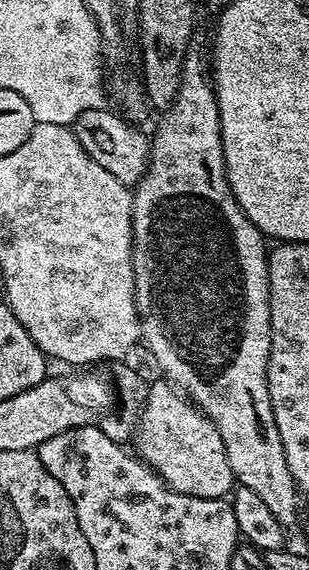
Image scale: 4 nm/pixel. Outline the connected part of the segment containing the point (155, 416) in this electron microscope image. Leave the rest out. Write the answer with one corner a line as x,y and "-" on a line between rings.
159,381
149,385
142,416
134,427
135,453
171,490
186,496
227,499
233,493
236,477
230,468
230,460
226,460
226,444
222,444
222,436
218,436
218,428
214,428
211,420
200,413
171,382

